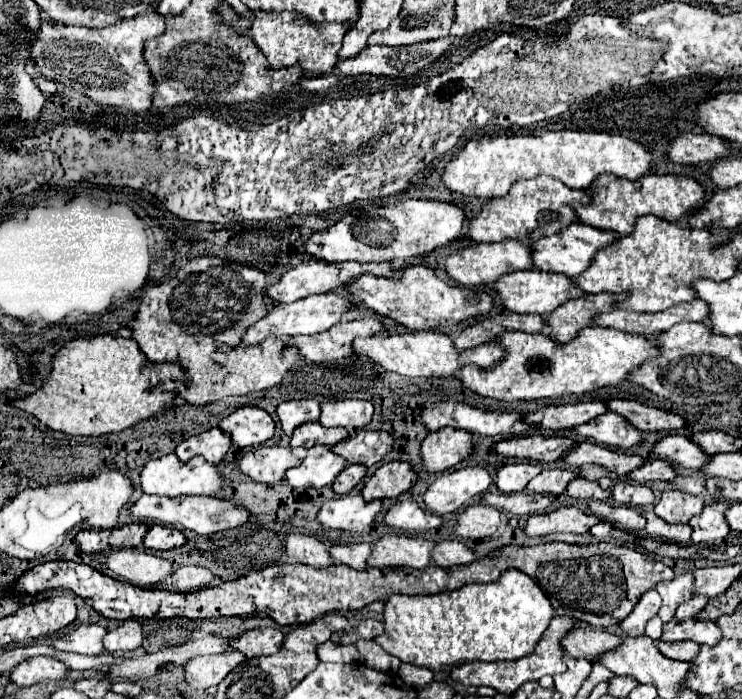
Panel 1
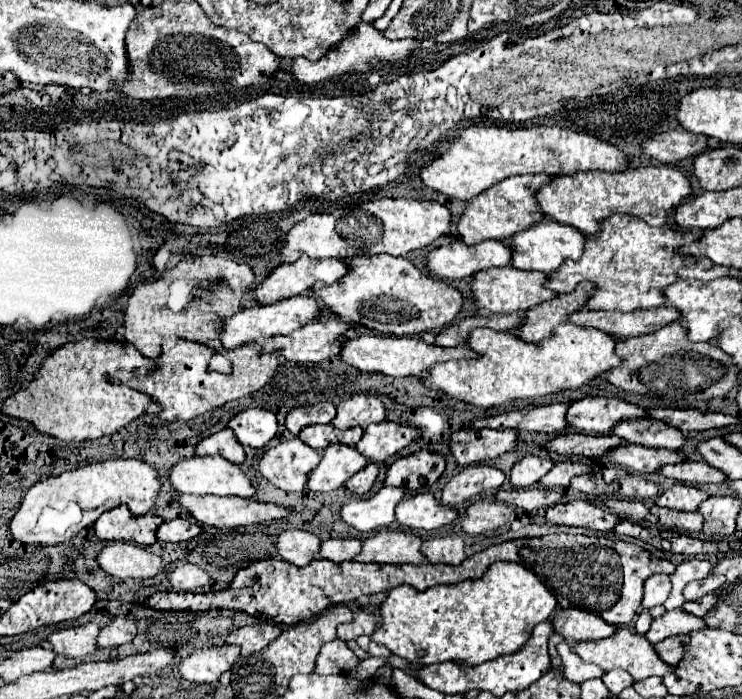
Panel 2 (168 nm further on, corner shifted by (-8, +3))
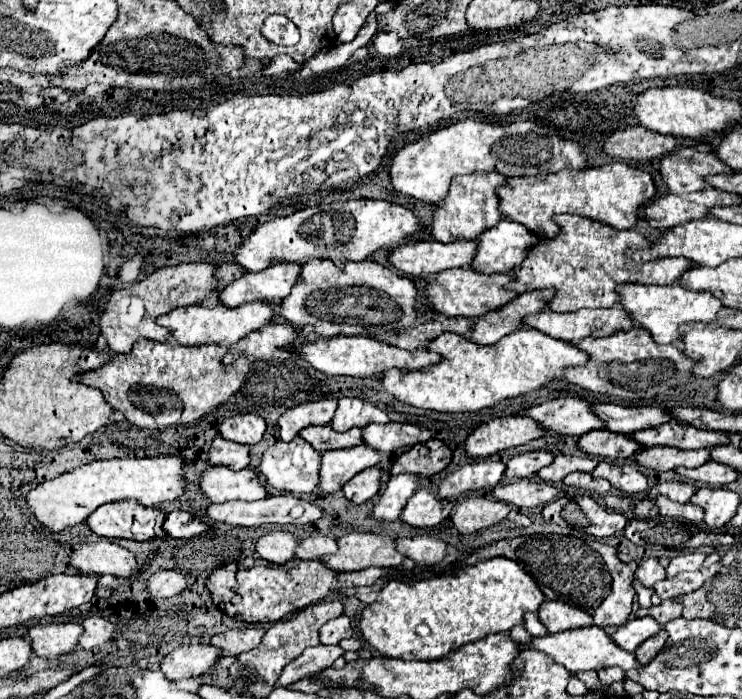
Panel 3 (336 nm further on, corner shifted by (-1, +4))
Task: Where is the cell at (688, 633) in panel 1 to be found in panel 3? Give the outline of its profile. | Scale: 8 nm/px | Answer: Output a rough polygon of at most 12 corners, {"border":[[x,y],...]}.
{"border":[[653,616],[619,626],[613,640],[627,652],[663,626]]}

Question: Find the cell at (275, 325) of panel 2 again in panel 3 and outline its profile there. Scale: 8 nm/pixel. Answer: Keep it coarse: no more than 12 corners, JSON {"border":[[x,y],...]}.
{"border":[[269,302],[175,308],[157,322],[175,340],[231,346],[269,326]]}

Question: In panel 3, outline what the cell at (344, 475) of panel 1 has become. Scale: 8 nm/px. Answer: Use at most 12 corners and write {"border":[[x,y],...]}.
{"border":[[365,468],[343,486],[355,504],[379,492],[379,468]]}

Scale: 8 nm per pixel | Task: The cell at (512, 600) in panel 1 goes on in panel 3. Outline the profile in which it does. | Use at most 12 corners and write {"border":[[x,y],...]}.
{"border":[[491,558],[389,580],[359,628],[383,656],[441,660],[523,624],[543,592]]}

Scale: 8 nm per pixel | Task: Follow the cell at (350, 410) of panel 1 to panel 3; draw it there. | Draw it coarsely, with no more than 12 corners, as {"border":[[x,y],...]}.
{"border":[[341,398],[331,428],[345,432],[389,418],[375,404]]}

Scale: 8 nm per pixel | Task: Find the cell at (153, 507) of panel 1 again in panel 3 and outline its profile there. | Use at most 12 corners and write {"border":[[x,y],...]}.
{"border":[[291,494],[209,504],[205,516],[235,526],[309,524],[321,508]]}

